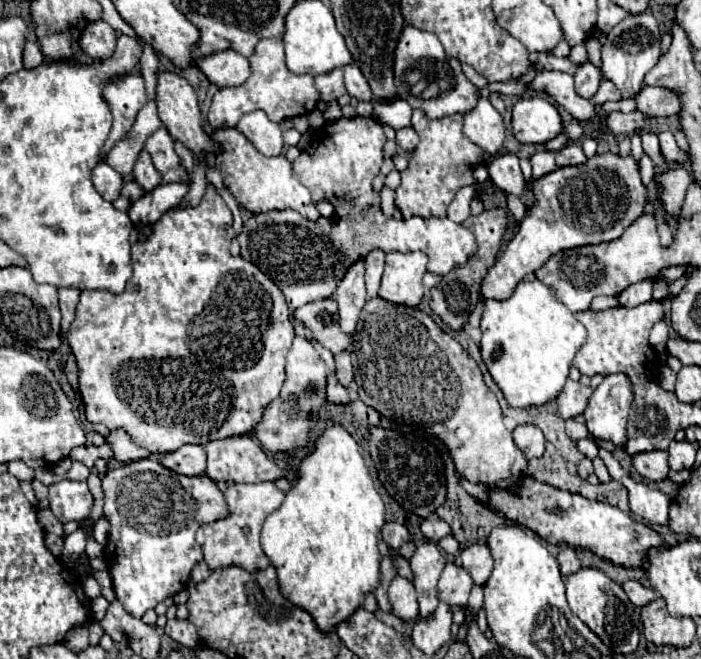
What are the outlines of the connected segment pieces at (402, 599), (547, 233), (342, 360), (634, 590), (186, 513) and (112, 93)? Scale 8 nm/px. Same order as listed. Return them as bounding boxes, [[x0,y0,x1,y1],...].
[[389,576,419,620],[481,152,647,300],[335,350,353,386],[623,580,657,608],[103,458,227,618],[103,74,147,156]]

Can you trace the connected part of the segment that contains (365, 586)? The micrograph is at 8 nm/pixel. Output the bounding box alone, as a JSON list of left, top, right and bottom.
[261,424,383,632]

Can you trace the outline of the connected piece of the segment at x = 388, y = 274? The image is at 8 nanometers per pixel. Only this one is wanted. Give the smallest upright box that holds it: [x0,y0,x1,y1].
[379,252,427,308]

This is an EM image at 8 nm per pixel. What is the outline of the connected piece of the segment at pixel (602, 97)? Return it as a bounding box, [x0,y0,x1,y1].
[593,80,621,104]

